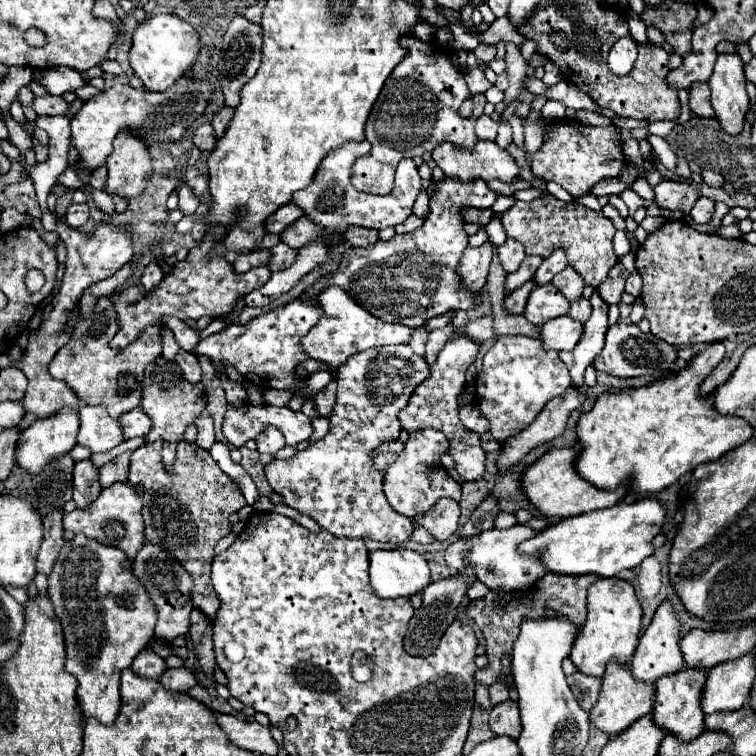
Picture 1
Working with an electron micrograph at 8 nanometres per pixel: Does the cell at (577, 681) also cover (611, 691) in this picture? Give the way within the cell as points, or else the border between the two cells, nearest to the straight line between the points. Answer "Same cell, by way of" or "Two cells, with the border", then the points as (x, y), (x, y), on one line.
Two cells, with the border (589, 712), (595, 706), (595, 703), (597, 703), (598, 701), (600, 688), (603, 684), (602, 677)

